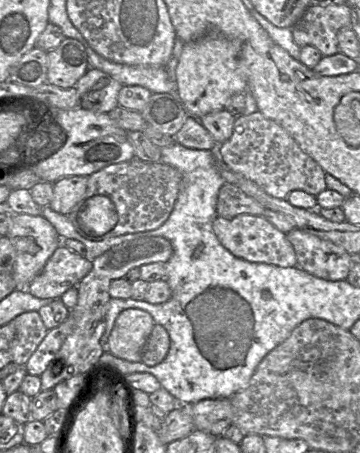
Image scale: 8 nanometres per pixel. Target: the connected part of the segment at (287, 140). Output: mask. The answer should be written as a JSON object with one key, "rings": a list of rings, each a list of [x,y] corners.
{"rings":[[[259,111],[236,117],[231,137],[218,144],[216,151],[230,170],[255,182],[272,197],[285,199],[294,190],[316,197],[327,189],[323,168],[299,147],[287,131]]]}

